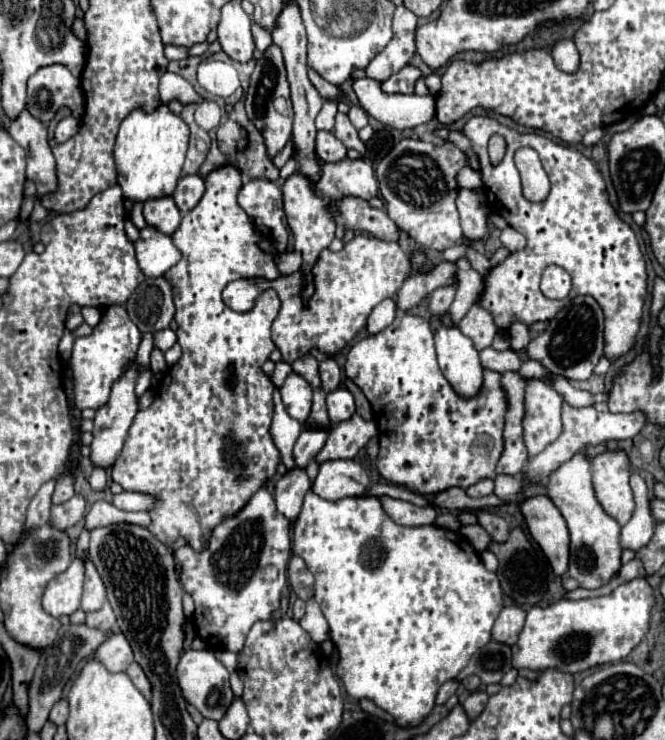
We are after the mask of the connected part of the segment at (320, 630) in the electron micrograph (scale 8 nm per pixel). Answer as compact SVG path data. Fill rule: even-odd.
M310 598L306 602L306 614L300 620L300 626L318 644L328 638L328 622L326 622L326 618L324 618L324 614L322 614L322 610L320 610L320 606L318 606L318 602L314 598Z

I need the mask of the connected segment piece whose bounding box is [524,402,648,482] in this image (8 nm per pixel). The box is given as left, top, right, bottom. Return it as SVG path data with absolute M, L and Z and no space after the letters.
M568 402L562 404L562 422L564 422L564 430L558 436L556 442L552 442L544 452L540 452L538 456L534 456L528 464L528 468L524 470L528 480L534 482L546 482L546 478L556 472L556 468L564 462L568 462L574 454L584 452L584 448L590 446L598 446L598 444L606 444L610 440L628 440L634 438L646 424L648 418L644 416L644 412L632 412L632 414L610 414L610 412L600 412L594 406L584 406L584 408L574 408Z

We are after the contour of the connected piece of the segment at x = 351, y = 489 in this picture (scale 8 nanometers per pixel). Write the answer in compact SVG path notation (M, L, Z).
M330 460L320 464L320 474L312 490L324 500L342 500L348 496L366 494L368 482L368 474L358 462Z

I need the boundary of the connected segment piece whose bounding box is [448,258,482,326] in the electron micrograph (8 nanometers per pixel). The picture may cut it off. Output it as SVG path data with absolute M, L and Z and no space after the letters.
M460 258L456 264L458 264L458 292L448 312L452 324L458 326L464 314L468 312L468 308L478 300L482 292L482 276L476 270L472 270L466 258Z

